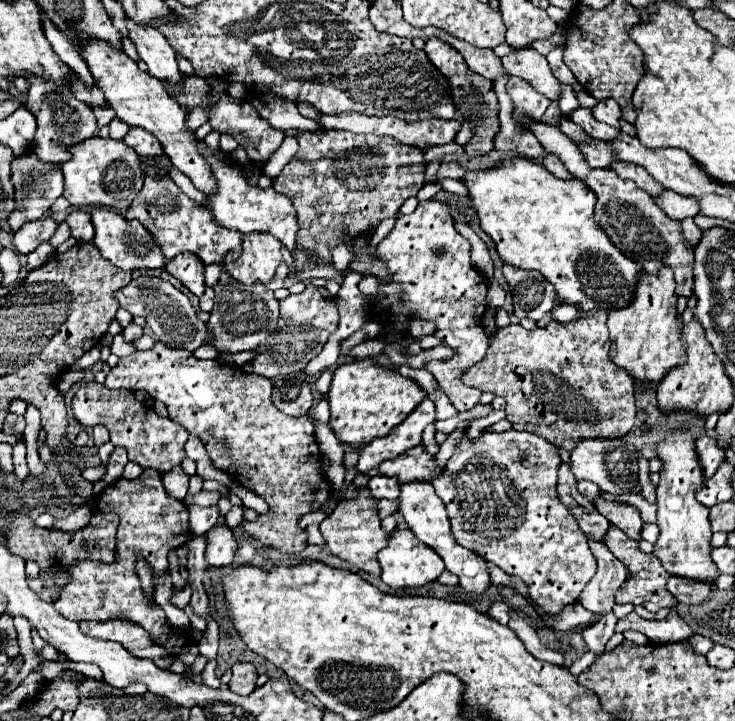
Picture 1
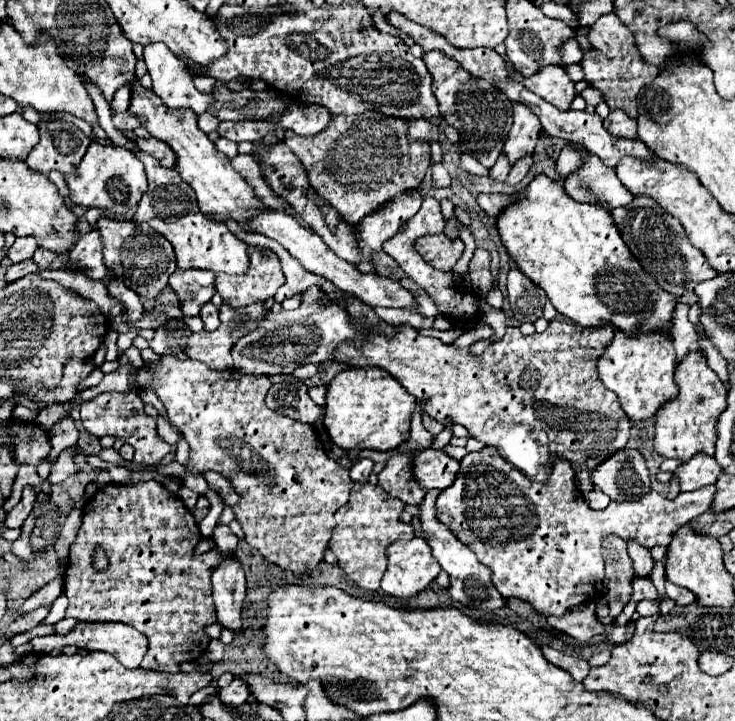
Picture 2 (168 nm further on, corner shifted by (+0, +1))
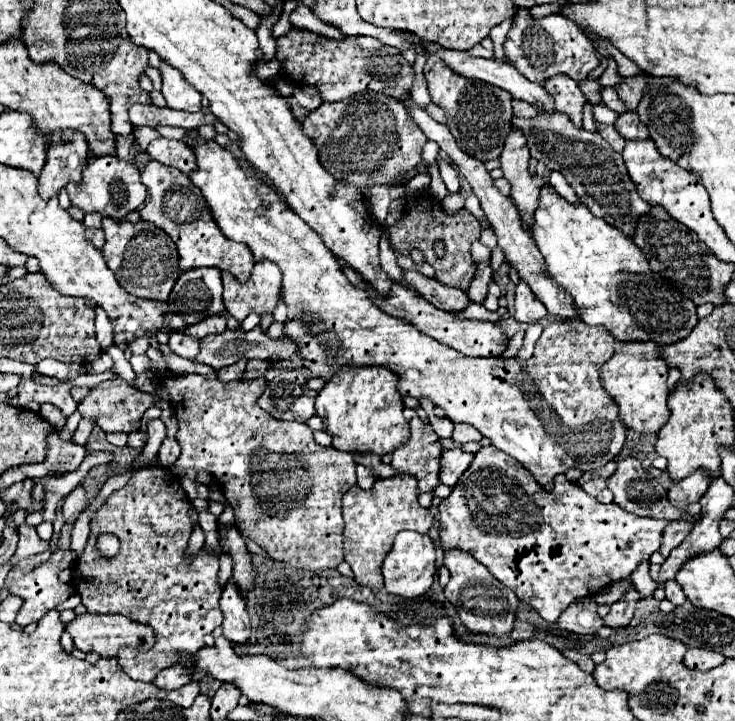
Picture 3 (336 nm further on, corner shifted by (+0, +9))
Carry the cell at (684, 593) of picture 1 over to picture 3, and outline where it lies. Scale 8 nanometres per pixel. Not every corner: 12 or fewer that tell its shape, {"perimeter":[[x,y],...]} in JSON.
{"perimeter":[[675,579],[665,583],[665,599],[673,605],[687,601]]}

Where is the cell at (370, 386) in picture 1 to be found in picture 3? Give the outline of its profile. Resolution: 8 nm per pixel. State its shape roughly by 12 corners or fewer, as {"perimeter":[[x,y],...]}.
{"perimeter":[[343,367],[315,409],[347,453],[407,441],[399,377]]}

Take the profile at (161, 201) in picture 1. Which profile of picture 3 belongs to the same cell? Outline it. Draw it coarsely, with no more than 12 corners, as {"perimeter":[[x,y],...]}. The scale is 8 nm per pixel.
{"perimeter":[[131,155],[149,191],[143,221],[177,245],[181,271],[217,267],[247,281],[245,243],[227,239],[191,179]]}

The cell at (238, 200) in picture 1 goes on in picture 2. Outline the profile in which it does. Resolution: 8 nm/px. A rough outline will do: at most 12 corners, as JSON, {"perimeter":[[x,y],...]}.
{"perimeter":[[283,211],[251,229],[279,241],[307,271],[369,307],[411,309],[397,281],[345,263]]}

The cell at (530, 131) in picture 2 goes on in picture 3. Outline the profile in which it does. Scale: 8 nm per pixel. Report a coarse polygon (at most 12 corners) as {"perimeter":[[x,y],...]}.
{"perimeter":[[513,127],[499,161],[525,229],[539,205],[541,177],[527,171],[527,139]]}

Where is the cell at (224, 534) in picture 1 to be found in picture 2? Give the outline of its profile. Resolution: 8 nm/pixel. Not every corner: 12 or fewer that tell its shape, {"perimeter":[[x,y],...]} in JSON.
{"perimeter":[[235,557],[213,571],[217,621],[241,633],[245,573]]}

